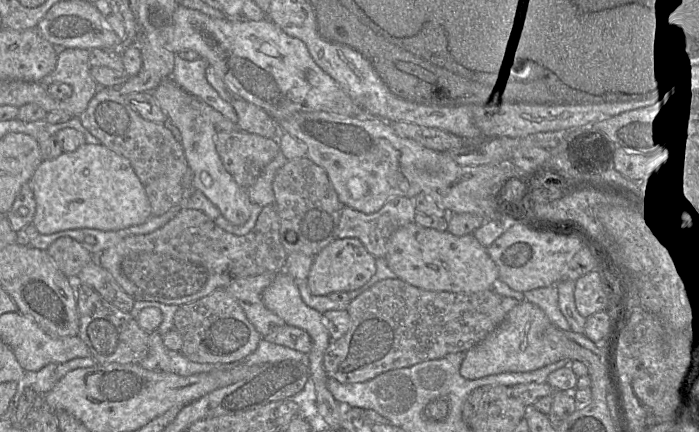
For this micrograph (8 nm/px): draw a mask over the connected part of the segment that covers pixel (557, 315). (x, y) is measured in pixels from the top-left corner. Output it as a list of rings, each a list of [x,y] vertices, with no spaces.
[[[557,284],[519,293],[523,294],[524,301],[533,303],[541,308],[550,322],[557,328],[575,333],[571,330],[569,323],[559,308]]]

